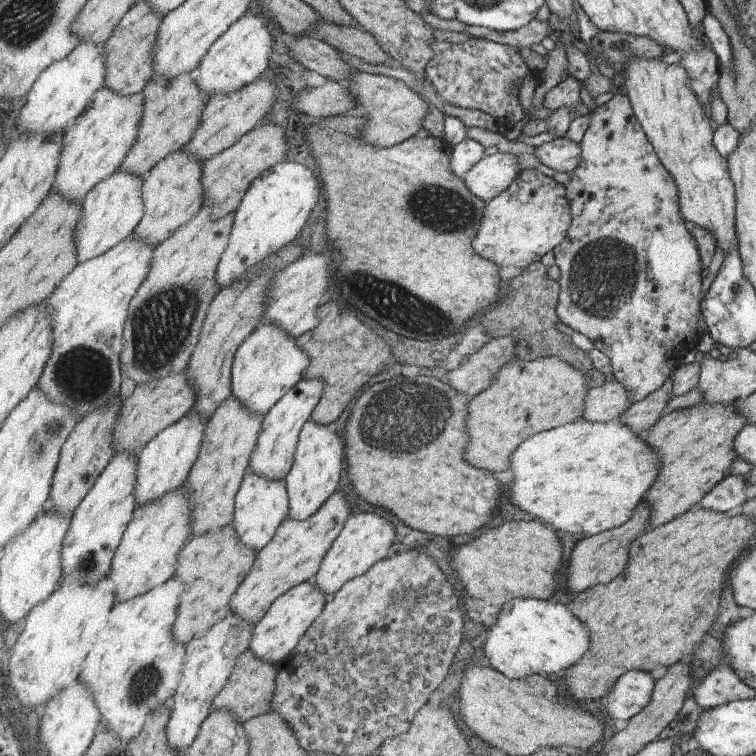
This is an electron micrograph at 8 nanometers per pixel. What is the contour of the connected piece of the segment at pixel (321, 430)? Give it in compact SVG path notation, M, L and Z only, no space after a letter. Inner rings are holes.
M310 419L300 435L300 444L292 472L286 477L290 512L288 518L305 521L321 511L326 503L337 493L343 460L345 460L345 441L338 438L324 425Z

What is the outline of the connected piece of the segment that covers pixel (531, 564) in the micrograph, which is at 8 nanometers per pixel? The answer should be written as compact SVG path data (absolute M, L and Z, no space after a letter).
M513 520L503 522L497 528L483 532L468 544L459 546L453 556L455 576L459 578L459 589L463 592L466 601L467 616L473 623L482 624L491 628L499 619L501 610L506 603L514 599L542 599L554 600L557 597L555 588L559 580L559 570L563 568L563 544L557 536L557 530L543 522L536 520Z

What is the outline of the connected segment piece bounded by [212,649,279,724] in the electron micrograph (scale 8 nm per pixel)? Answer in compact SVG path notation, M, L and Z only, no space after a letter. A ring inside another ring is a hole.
M249 649L240 657L240 661L236 665L229 683L214 701L212 713L228 709L231 713L234 713L236 720L243 724L257 716L268 714L271 712L272 701L274 700L276 688L279 684L276 680L278 675L279 664L275 665L268 661L260 660Z

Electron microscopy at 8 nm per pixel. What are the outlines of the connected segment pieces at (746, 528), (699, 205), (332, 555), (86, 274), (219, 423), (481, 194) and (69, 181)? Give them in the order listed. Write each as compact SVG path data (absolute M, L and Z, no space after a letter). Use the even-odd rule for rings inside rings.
M695 506L672 522L639 536L631 544L631 560L625 574L617 576L611 584L599 584L585 590L569 603L568 608L573 608L573 614L581 618L589 632L593 632L593 648L589 650L589 656L565 670L564 679L569 696L577 704L603 700L627 672L649 672L657 666L669 668L690 658L715 618L721 582L725 580L727 566L737 558L741 550L747 548L753 532L755 524L743 515L725 516L723 513ZM695 540L699 540L701 552L693 552ZM695 558L699 558L699 566L693 572Z
M640 57L630 60L624 69L626 81L623 91L632 101L636 118L652 142L656 154L676 181L680 194L681 215L686 223L693 222L698 228L708 231L714 239L715 248L727 253L734 245L738 246L735 230L735 188L728 176L727 161L719 156L715 146L711 144L709 120L703 108L699 106L699 98L693 93L687 68L681 64L669 65L657 59Z
M373 512L352 514L345 524L344 531L333 544L328 555L324 557L320 572L314 579L316 586L330 599L346 583L356 577L364 576L375 564L384 560L393 542L395 542L395 528L389 520Z
M129 236L105 254L79 263L47 298L56 347L38 388L43 389L51 401L76 409L80 419L111 405L121 394L123 330L132 300L148 279L157 247L149 240Z
M229 398L208 422L204 445L186 482L192 501L192 536L226 528L234 523L236 497L250 469L265 416L251 413L237 398Z
M497 152L484 156L467 172L463 180L474 196L488 204L508 190L521 172L517 156Z
M107 86L97 91L89 108L77 118L73 128L66 130L64 155L61 156L60 170L57 171L52 190L67 200L83 203L97 184L115 173L124 163L124 158L140 134L146 105L147 98L143 92L121 96Z

